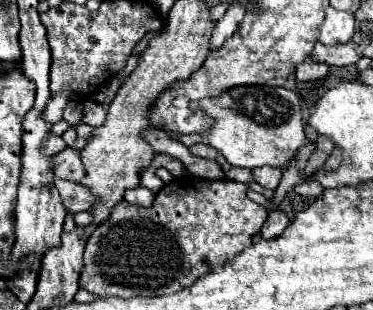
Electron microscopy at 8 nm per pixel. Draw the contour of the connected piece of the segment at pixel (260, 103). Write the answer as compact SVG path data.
M238 86L238 88L232 88L232 90L224 92L218 98L204 98L204 100L196 102L194 108L196 106L200 106L208 116L212 116L216 120L216 124L208 132L202 132L202 134L188 134L188 136L186 134L176 136L174 132L168 132L168 134L172 134L172 138L180 140L184 146L192 146L196 142L210 144L216 150L220 150L222 156L232 166L256 168L256 166L268 164L268 166L274 166L274 168L284 168L292 160L296 160L296 154L298 154L298 150L302 146L310 144L310 140L306 138L306 132L304 132L300 96L296 92L292 92L292 90L286 90L286 88L278 90L278 88L268 88L268 86Z

